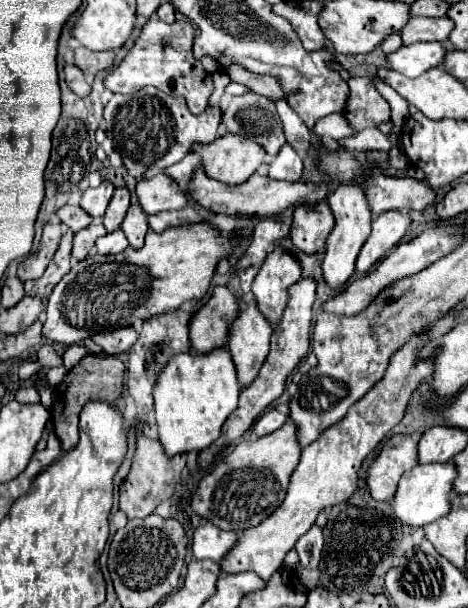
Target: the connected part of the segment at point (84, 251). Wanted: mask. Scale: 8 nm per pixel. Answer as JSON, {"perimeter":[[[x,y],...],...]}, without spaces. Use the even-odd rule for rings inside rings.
{"perimeter":[[[93,221],[87,229],[75,233],[75,241],[73,241],[73,257],[79,259],[79,261],[85,259],[85,257],[89,255],[91,247],[93,247],[95,239],[97,239],[97,237],[103,237],[105,233],[107,233],[107,231],[105,231],[105,227],[103,227],[101,221]]]}

